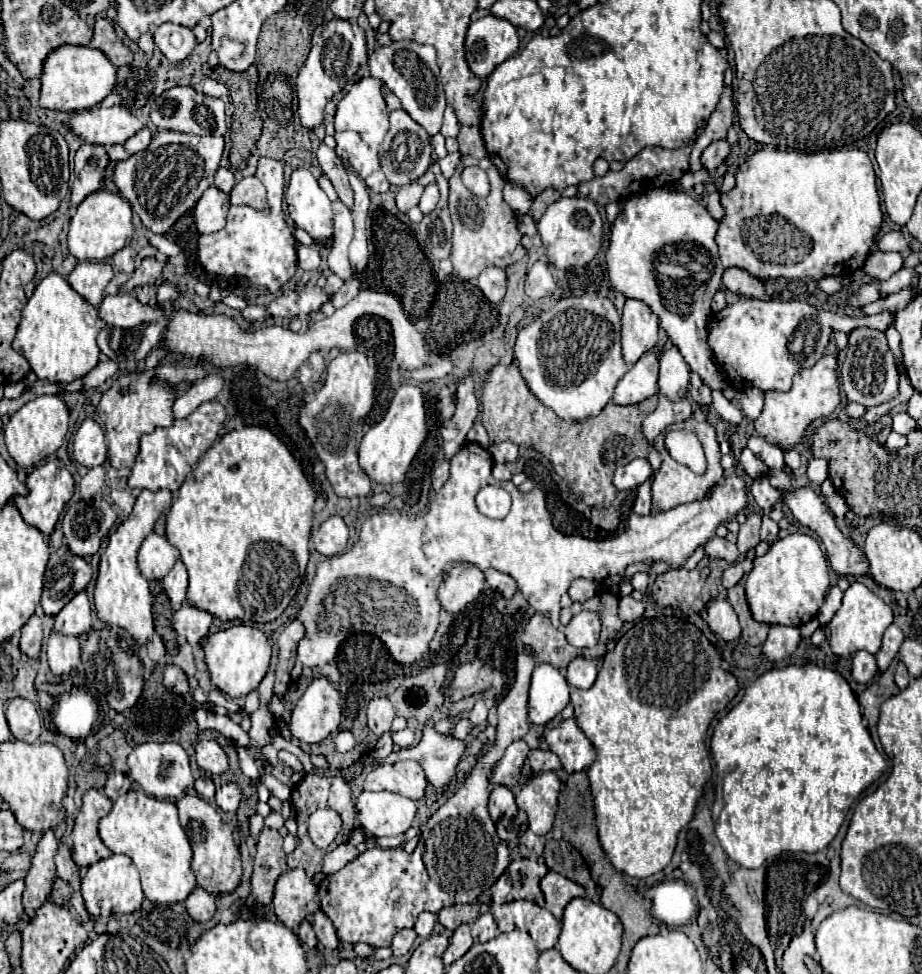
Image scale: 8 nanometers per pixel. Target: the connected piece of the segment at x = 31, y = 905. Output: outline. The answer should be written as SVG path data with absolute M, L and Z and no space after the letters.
M47 830L39 844L37 850L31 858L31 868L25 876L25 892L23 892L23 906L29 918L35 916L35 910L49 898L53 880L55 880L55 862L53 856L57 852L59 840L55 838L53 830Z

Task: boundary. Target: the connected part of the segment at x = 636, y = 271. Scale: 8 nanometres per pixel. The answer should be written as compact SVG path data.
M649 190L623 200L623 210L611 228L607 272L615 290L625 298L645 302L661 320L661 328L679 348L681 356L711 390L729 384L719 372L707 346L711 298L721 286L723 266L717 252L717 220L685 192Z

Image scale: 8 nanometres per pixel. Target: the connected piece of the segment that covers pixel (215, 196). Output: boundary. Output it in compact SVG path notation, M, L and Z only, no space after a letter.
M211 186L195 206L195 224L201 234L217 232L225 226L229 210L229 194Z

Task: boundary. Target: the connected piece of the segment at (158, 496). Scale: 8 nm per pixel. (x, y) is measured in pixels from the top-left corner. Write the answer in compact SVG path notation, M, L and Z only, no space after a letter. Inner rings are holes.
M141 490L133 506L133 512L117 526L117 530L111 532L109 546L101 554L101 562L99 562L99 576L93 594L97 616L109 626L125 628L137 644L149 642L151 634L155 632L153 614L151 614L151 592L147 580L137 568L137 550L145 540L145 536L153 532L153 526L159 520L165 506L169 504L169 500L171 500L169 490L159 490L159 492Z

